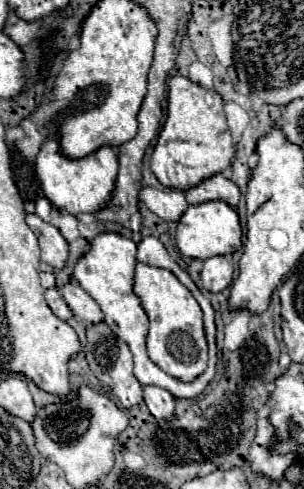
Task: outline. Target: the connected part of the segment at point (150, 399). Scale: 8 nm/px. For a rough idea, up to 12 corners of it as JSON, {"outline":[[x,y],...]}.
{"outline":[[148,385],[144,401],[158,421],[174,417],[176,399]]}

